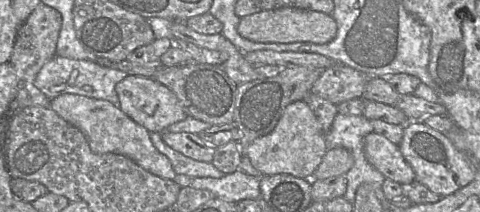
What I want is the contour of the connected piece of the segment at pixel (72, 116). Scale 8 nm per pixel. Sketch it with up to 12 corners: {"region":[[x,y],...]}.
{"region":[[65,93],[50,108],[92,152],[177,177],[150,132],[107,100]]}

